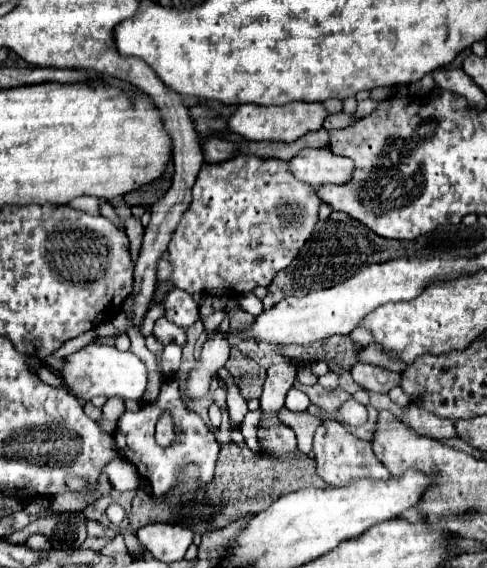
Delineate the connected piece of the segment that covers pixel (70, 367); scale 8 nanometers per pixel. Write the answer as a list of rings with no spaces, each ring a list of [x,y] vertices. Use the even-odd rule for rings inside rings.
[[[89,343],[83,349],[65,357],[65,363],[57,371],[57,375],[65,381],[69,391],[83,401],[89,401],[95,395],[105,395],[105,397],[119,395],[123,399],[141,401],[147,387],[147,369],[131,351],[123,353],[117,351],[113,345],[101,345],[101,343]]]

